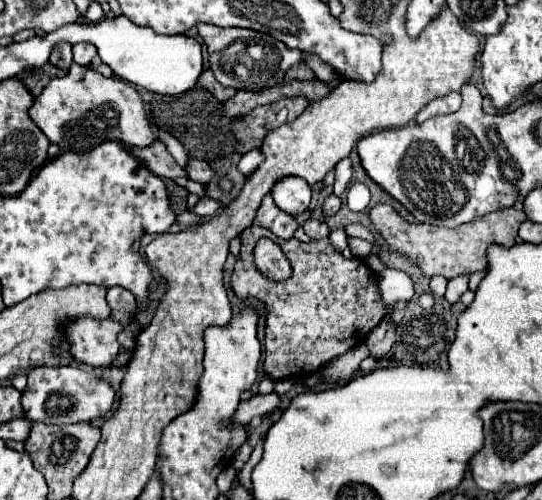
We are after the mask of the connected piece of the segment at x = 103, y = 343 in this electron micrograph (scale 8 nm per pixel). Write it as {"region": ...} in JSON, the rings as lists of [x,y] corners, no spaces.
{"region":[[[80,318],[72,324],[66,324],[66,334],[76,360],[94,368],[108,370],[114,370],[112,364],[120,354],[120,346],[116,340],[120,330],[122,326],[114,320]]]}

